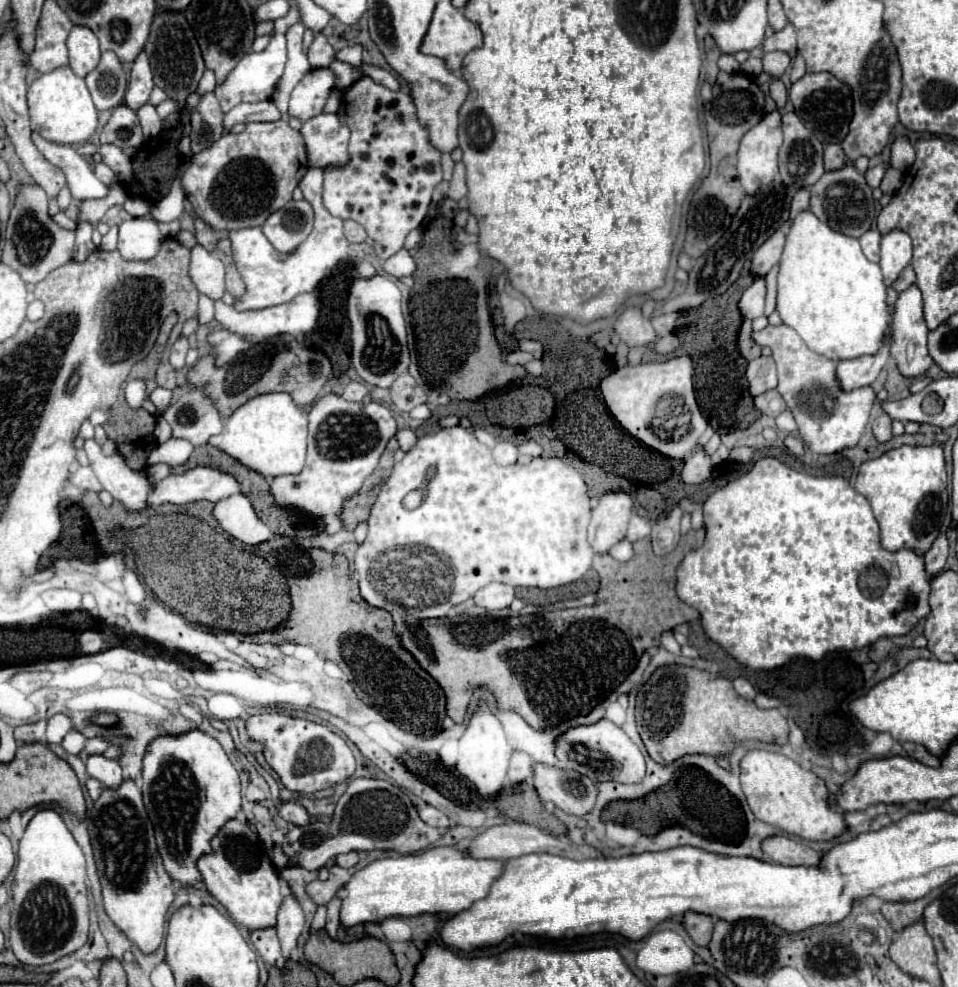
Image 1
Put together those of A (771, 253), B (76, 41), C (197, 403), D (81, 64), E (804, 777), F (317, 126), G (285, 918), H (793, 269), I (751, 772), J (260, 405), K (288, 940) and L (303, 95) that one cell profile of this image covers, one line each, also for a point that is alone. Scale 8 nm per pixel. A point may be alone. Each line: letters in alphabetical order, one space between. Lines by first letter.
A
B D
C
E I
F
G K
H
J
L

